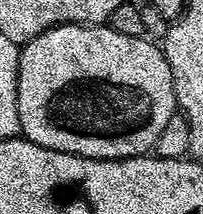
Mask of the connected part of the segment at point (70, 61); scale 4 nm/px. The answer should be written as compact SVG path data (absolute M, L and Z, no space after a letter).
M56 24L35 39L20 45L19 70L17 71L17 105L19 106L20 135L24 139L35 142L39 146L47 146L47 150L59 150L67 154L75 154L92 160L126 160L132 156L144 156L154 151L159 134L163 134L163 126L175 114L177 99L173 93L171 66L167 66L167 58L160 47L157 48L152 39L127 34L115 34L107 26L91 24Z

